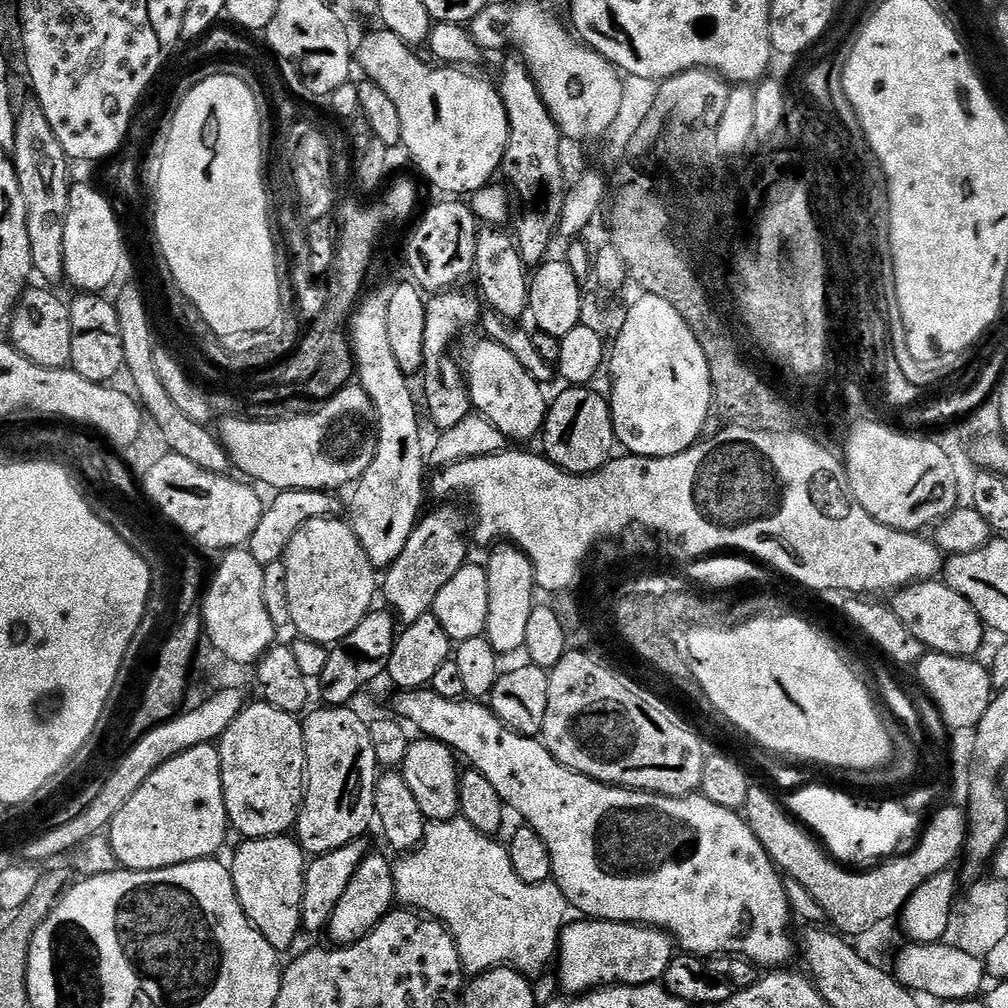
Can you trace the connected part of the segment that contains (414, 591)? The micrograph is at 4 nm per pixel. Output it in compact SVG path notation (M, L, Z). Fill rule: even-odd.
M436 506L432 513L421 515L416 529L410 534L410 542L402 546L402 554L394 558L382 576L382 596L388 599L387 607L394 613L395 619L401 625L413 624L418 618L429 615L434 606L434 598L438 598L438 590L458 574L458 570L469 559L468 544L464 541L464 516L452 506Z

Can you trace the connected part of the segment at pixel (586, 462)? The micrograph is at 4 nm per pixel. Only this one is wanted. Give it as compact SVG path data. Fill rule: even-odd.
M568 386L556 396L548 405L548 412L544 415L544 426L542 429L542 441L544 448L542 455L551 464L558 466L563 472L569 472L571 476L589 476L591 472L597 472L602 466L606 466L613 459L614 451L618 441L616 431L612 425L612 406L607 399L604 400L595 392L592 386Z

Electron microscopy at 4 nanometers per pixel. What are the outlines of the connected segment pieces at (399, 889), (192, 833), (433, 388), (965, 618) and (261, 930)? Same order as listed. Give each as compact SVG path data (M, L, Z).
M457 818L455 820L433 820L425 823L424 837L422 838L420 847L415 852L401 855L393 863L392 891L397 905L403 906L408 910L415 910L426 916L431 916L432 919L440 921L447 928L448 933L452 935L456 943L458 958L462 962L464 971L472 978L479 976L481 972L490 972L494 968L505 966L514 969L515 972L522 972L529 978L539 977L547 969L544 967L551 960L553 963L554 957L557 955L560 947L560 934L564 931L564 925L566 923L566 917L564 915L570 912L569 902L555 882L546 884L527 884L526 882L522 882L522 878L518 878L518 874L514 874L514 866L510 866L510 854L507 847L503 843L499 844L496 838L493 838L489 833L474 830L474 826L470 826L470 822L466 822L463 818Z
M211 743L194 746L194 750L170 758L170 762L154 770L154 774L150 774L150 778L146 778L146 782L142 782L142 786L134 790L130 802L126 802L122 810L118 810L106 835L110 846L114 846L116 863L121 869L145 872L215 857L216 851L224 844L227 832L230 832L230 825L220 777L220 749L215 743Z
M449 290L447 292L437 292L435 295L431 297L427 301L428 309L426 310L426 342L424 343L424 367L422 369L422 377L424 376L424 400L422 396L422 404L424 407L424 404L426 407L428 407L428 416L430 419L432 419L432 424L434 427L436 427L435 431L437 433L445 432L446 430L450 430L453 426L458 426L458 422L462 422L462 418L466 418L469 416L469 414L473 411L472 407L472 399L470 398L470 394L468 393L468 381L462 371L461 365L458 363L457 357L456 360L454 357L451 356L448 351L451 350L452 347L456 344L456 339L459 338L460 335L463 334L464 331L467 330L467 328L472 328L481 323L482 320L482 304L479 299L475 295L472 296L463 296L462 293L460 293L460 290Z
M939 579L922 580L918 584L901 588L891 597L890 607L898 614L898 618L902 618L906 630L910 630L910 634L914 634L914 638L918 638L925 649L972 658L984 644L986 629L974 606L966 602L962 594L958 594L949 584Z
M285 834L283 836L267 836L261 840L245 839L244 845L236 852L236 857L230 860L230 867L232 869L232 881L234 882L234 890L238 894L238 902L242 906L242 910L246 914L248 921L254 925L258 930L258 934L262 934L262 938L266 938L266 942L270 942L270 946L277 950L288 948L296 940L296 935L301 935L302 925L300 922L300 907L302 906L302 894L304 893L304 874L306 871L306 853L299 843L291 835Z

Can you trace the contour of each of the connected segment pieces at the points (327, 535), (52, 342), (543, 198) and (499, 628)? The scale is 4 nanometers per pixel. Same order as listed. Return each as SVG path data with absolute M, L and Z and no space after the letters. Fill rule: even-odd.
M325 518L306 522L290 538L290 546L284 551L283 562L286 566L286 598L290 606L291 627L297 628L299 635L305 640L313 640L325 646L331 646L354 630L366 614L373 611L372 599L378 596L378 572L372 567L370 558L366 558L366 550L362 550L362 542L354 534L351 523L344 524L337 518Z
M29 287L21 296L16 309L12 312L12 319L7 325L12 347L17 348L30 362L43 368L67 368L71 365L70 342L72 341L72 327L68 304L60 301L52 292L44 288Z
M511 59L505 62L504 73L498 79L500 97L508 115L508 145L504 151L502 176L508 179L504 180L515 203L516 200L520 203L520 209L514 212L514 239L520 257L529 266L539 266L549 255L548 247L559 230L559 219L562 218L570 184L559 162L560 128L542 102L538 86L523 59Z
M507 542L497 543L489 552L492 553L488 556L484 573L490 588L490 608L486 614L484 636L497 654L518 651L526 642L526 626L537 599L535 596L538 596L532 564L524 552Z

